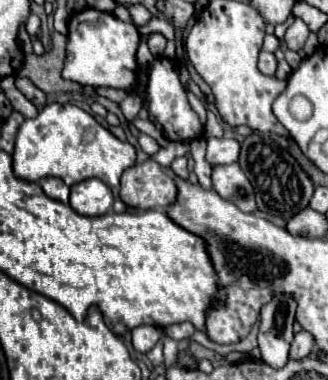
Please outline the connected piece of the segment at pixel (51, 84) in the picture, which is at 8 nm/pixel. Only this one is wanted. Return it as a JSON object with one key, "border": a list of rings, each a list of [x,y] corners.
{"border":[[[53,31],[51,51],[47,51],[41,57],[37,57],[33,53],[25,55],[25,65],[17,75],[31,79],[45,93],[81,91],[81,87],[77,83],[65,81],[61,77],[61,69],[63,69],[63,63],[65,63],[65,45],[67,45],[67,37]]]}

